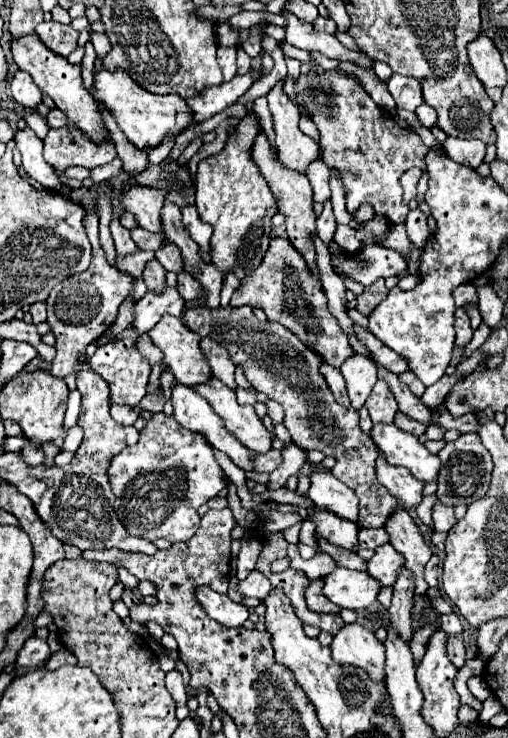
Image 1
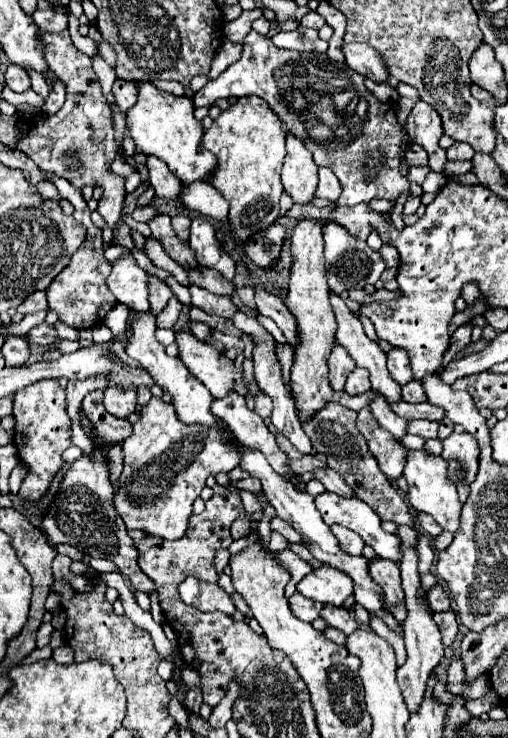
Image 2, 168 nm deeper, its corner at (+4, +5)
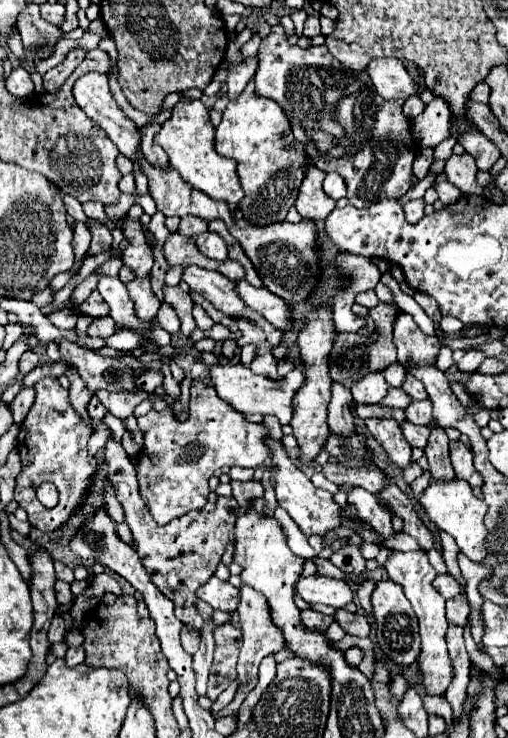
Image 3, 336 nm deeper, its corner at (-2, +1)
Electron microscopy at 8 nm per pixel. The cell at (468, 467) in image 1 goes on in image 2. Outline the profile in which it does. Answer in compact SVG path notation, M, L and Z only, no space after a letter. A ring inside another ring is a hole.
M451 433L443 441L441 457L447 461L447 475L455 485L471 485L475 481L479 467L479 447L471 433Z

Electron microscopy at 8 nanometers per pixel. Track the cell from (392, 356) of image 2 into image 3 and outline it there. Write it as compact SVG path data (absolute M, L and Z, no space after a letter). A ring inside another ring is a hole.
M407 375L407 379L405 379L405 383L403 383L401 389L403 389L411 399L429 399L423 383L417 381L417 379L413 379L413 377L409 377L409 375Z

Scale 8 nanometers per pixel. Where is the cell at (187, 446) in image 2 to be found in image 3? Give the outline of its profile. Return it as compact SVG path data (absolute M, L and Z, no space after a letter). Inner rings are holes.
M193 381L193 385L191 385L191 419L189 421L185 421L185 423L177 421L169 409L165 409L163 413L157 413L153 409L147 415L137 417L137 423L145 437L145 445L137 457L137 461L139 461L137 479L139 479L139 487L141 487L141 497L145 497L147 507L151 511L153 519L157 521L157 525L165 525L171 519L177 519L177 517L189 513L191 509L203 509L203 505L207 503L207 495L209 495L207 479L217 469L235 467L235 465L255 469L255 467L263 465L269 457L267 427L263 423L249 423L243 413L235 411L227 401L217 397L215 389L203 381Z

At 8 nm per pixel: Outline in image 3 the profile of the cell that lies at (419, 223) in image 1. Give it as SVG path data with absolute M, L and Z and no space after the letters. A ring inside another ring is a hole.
M415 199L415 201L407 201L407 203L403 205L407 221L409 221L409 223L417 223L417 221L419 221L419 219L423 217L423 207L425 207L423 199Z

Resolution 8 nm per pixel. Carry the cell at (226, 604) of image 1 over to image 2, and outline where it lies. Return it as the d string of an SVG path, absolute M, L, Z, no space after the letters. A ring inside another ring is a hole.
M187 577L179 585L179 595L183 603L199 611L223 611L227 615L235 613L231 597L217 583L205 583L195 577Z

